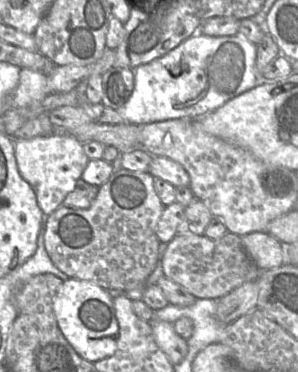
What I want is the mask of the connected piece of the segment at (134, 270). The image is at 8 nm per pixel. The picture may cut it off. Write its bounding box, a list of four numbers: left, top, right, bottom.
[44,169,165,290]

